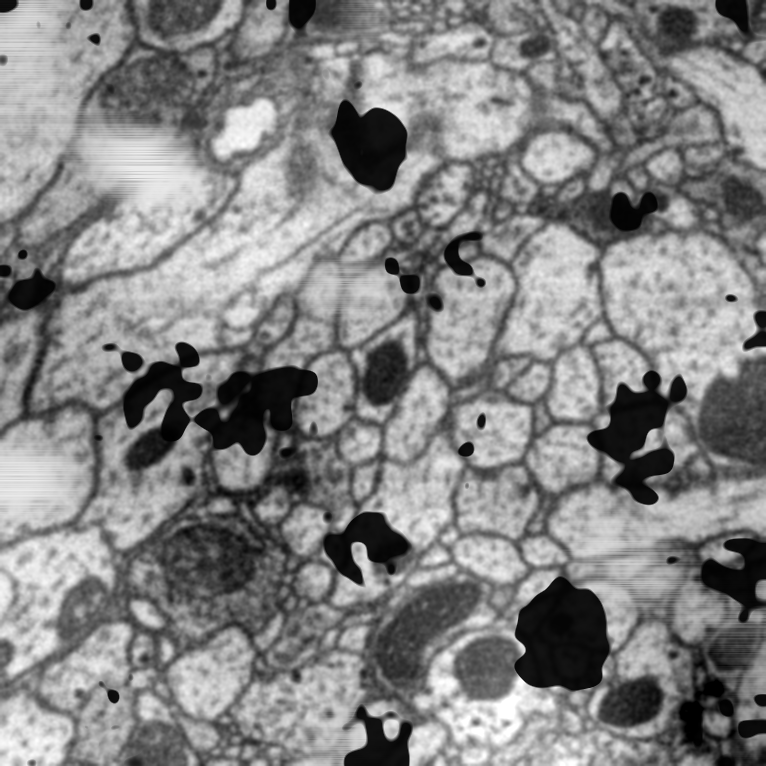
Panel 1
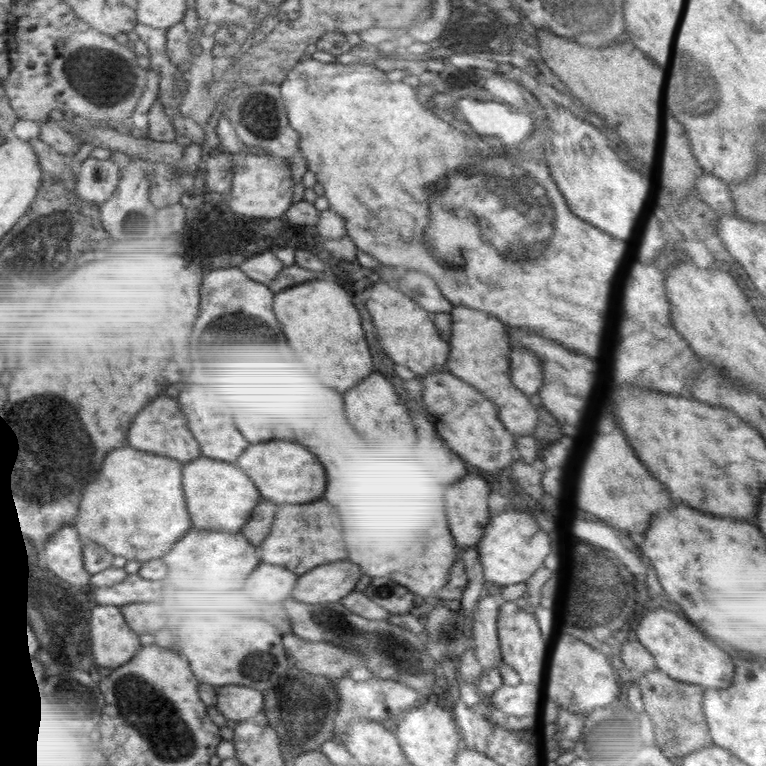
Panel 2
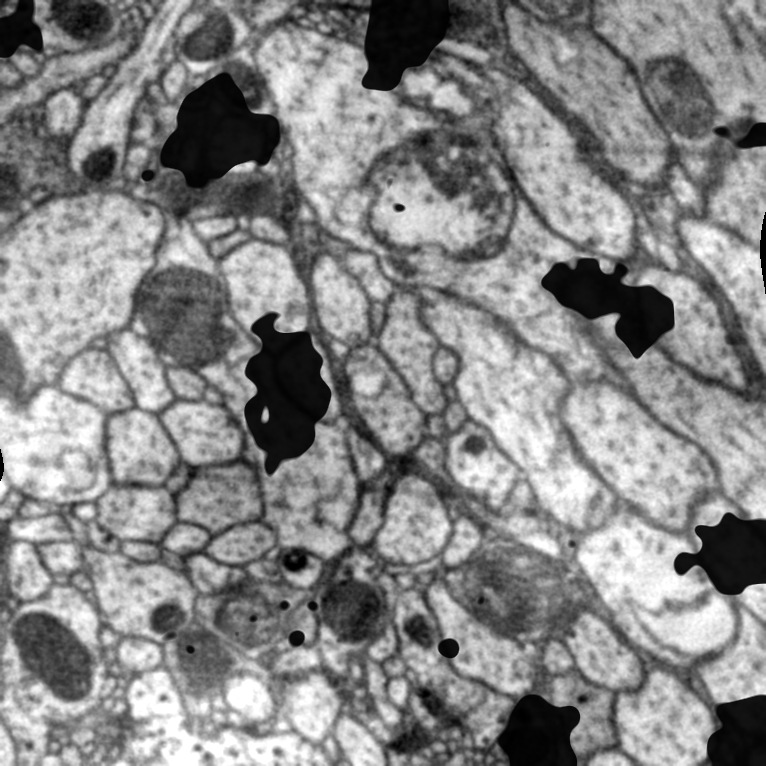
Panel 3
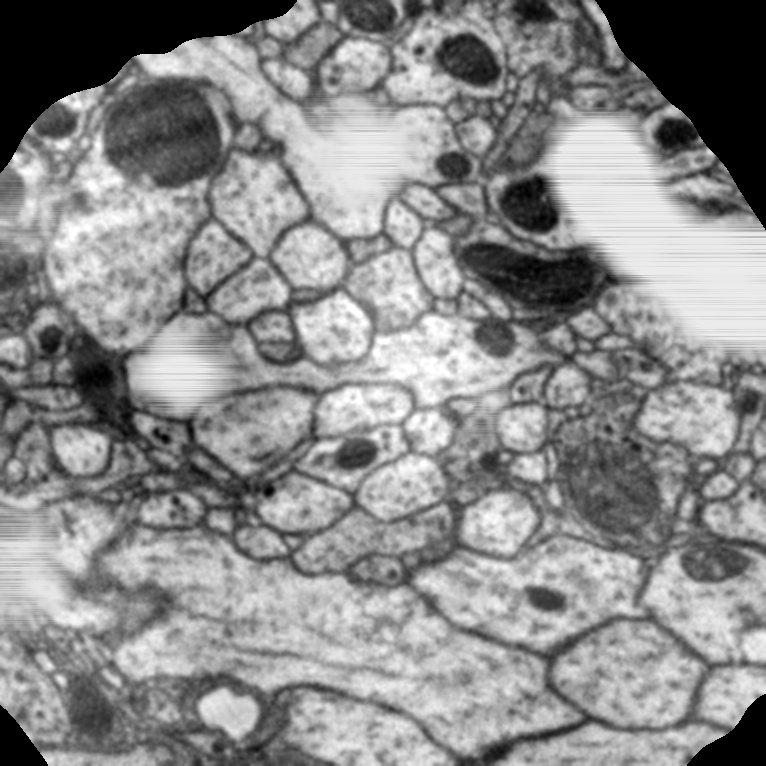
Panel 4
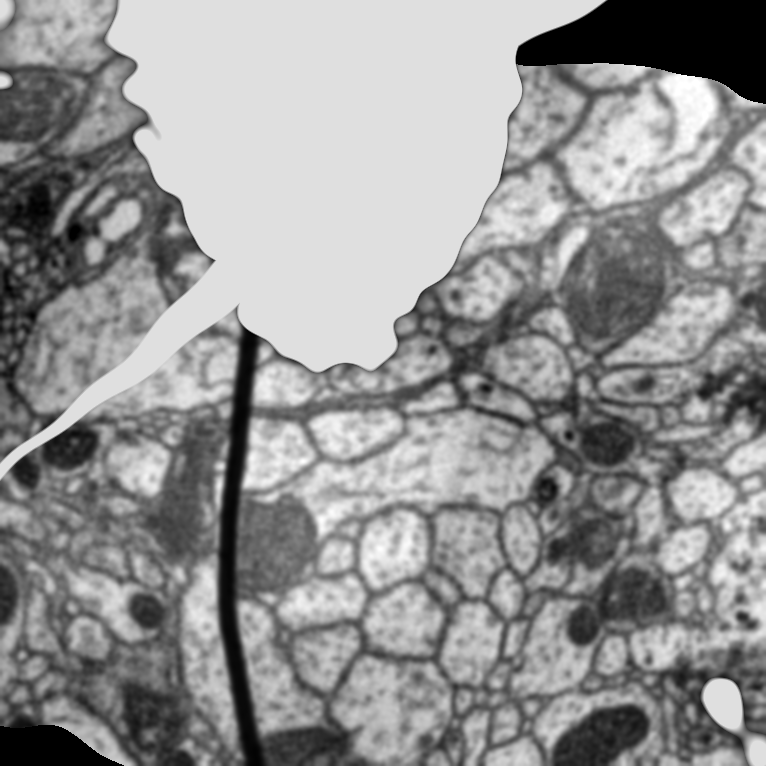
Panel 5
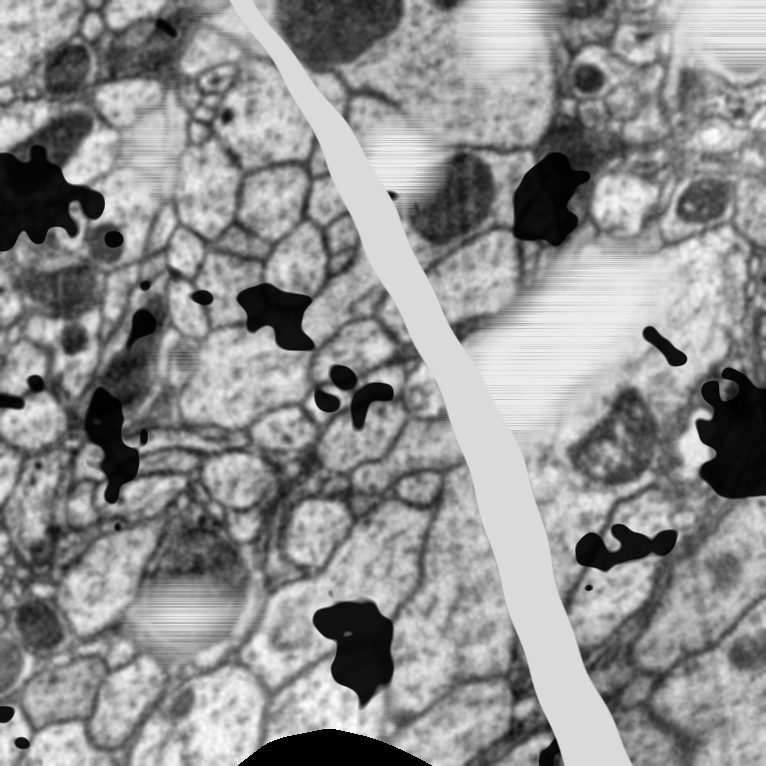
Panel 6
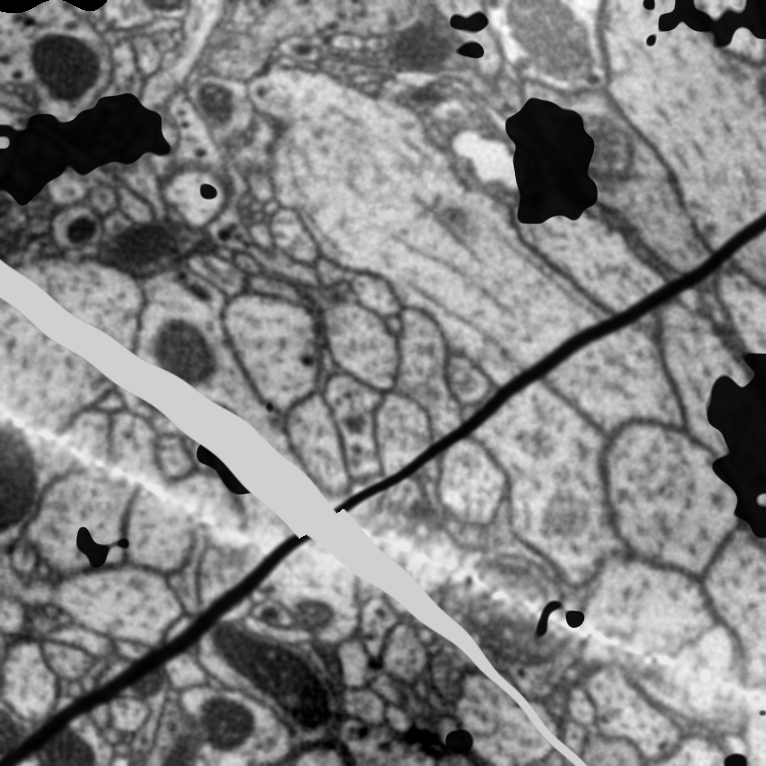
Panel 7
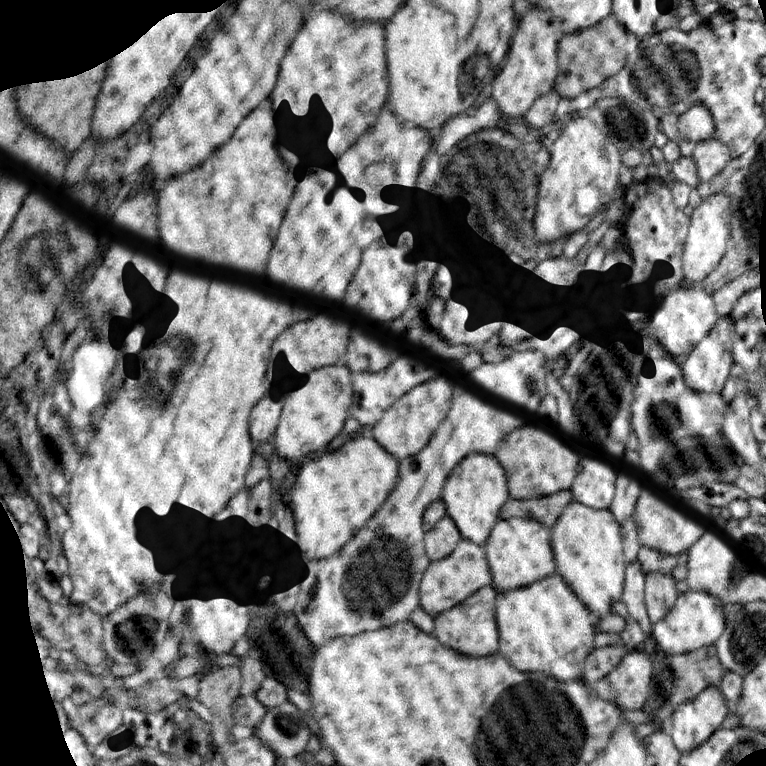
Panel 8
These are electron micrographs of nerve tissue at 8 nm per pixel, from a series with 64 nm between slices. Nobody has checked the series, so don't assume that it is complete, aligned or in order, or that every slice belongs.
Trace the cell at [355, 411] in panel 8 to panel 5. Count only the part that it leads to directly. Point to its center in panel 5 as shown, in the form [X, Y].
[443, 396]

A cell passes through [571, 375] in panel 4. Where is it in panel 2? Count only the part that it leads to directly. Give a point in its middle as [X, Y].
[522, 648]

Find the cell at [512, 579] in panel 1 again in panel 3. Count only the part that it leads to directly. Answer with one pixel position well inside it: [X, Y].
[249, 543]

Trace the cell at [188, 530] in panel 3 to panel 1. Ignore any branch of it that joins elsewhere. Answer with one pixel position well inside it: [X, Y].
[537, 551]

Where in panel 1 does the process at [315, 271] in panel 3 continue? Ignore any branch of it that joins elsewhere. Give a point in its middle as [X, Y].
[368, 303]

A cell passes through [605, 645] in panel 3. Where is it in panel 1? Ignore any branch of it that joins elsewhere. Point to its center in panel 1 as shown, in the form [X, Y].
[102, 659]

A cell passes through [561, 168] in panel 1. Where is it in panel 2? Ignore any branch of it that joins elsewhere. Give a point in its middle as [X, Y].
[263, 187]

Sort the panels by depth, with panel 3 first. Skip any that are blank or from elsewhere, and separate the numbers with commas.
3, 5, 2, 6, 8, 7, 4, 1

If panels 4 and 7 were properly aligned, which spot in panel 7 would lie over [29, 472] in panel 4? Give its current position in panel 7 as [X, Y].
[177, 141]

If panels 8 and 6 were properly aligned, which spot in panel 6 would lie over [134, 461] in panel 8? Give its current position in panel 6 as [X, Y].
[659, 369]

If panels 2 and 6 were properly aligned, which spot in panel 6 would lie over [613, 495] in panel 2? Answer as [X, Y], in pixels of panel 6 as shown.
[284, 632]

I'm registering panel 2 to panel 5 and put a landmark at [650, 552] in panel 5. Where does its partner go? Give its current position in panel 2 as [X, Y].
[351, 707]

